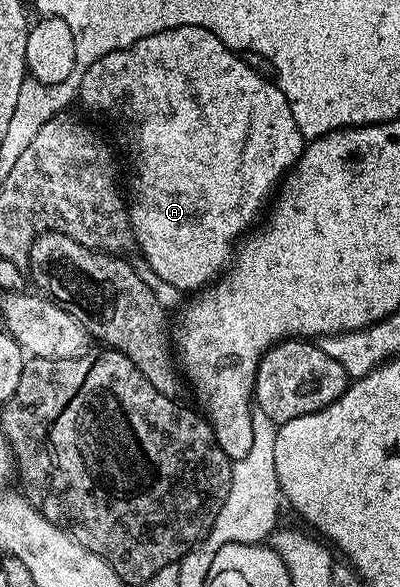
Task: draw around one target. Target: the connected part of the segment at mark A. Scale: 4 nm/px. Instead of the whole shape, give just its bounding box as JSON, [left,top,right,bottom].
[79,27,307,293]

